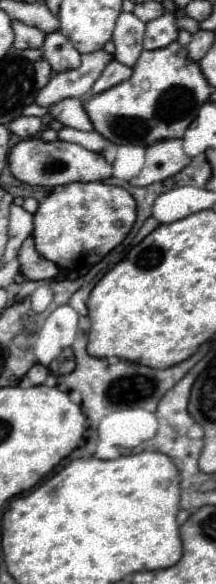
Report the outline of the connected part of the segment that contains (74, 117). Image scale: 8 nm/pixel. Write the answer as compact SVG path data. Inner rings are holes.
M67 98L61 100L53 106L49 106L49 114L59 120L63 126L71 126L77 130L93 130L91 120L87 116L87 112L81 108L81 100L79 98Z

